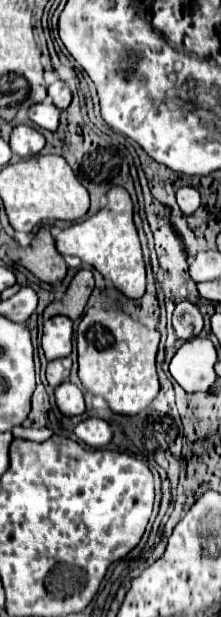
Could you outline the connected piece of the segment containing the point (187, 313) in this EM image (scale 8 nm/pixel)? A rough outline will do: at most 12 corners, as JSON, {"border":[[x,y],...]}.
{"border":[[182,301],[172,313],[176,337],[194,339],[204,327],[194,303]]}

